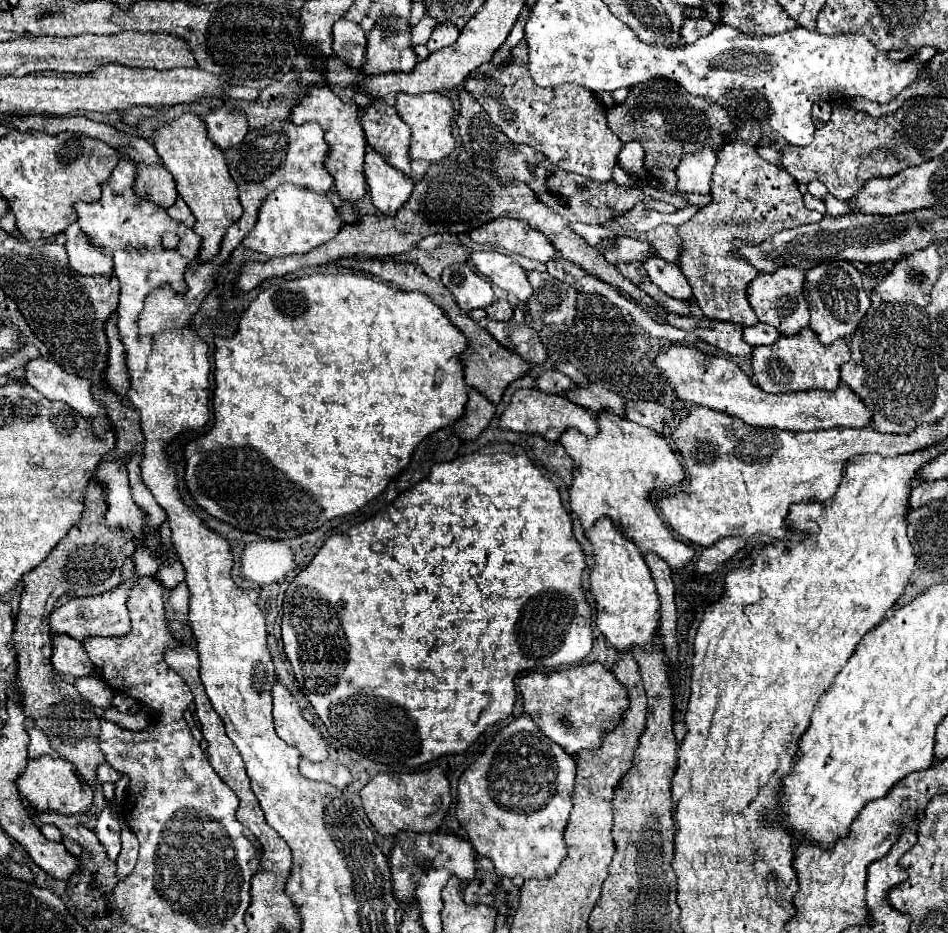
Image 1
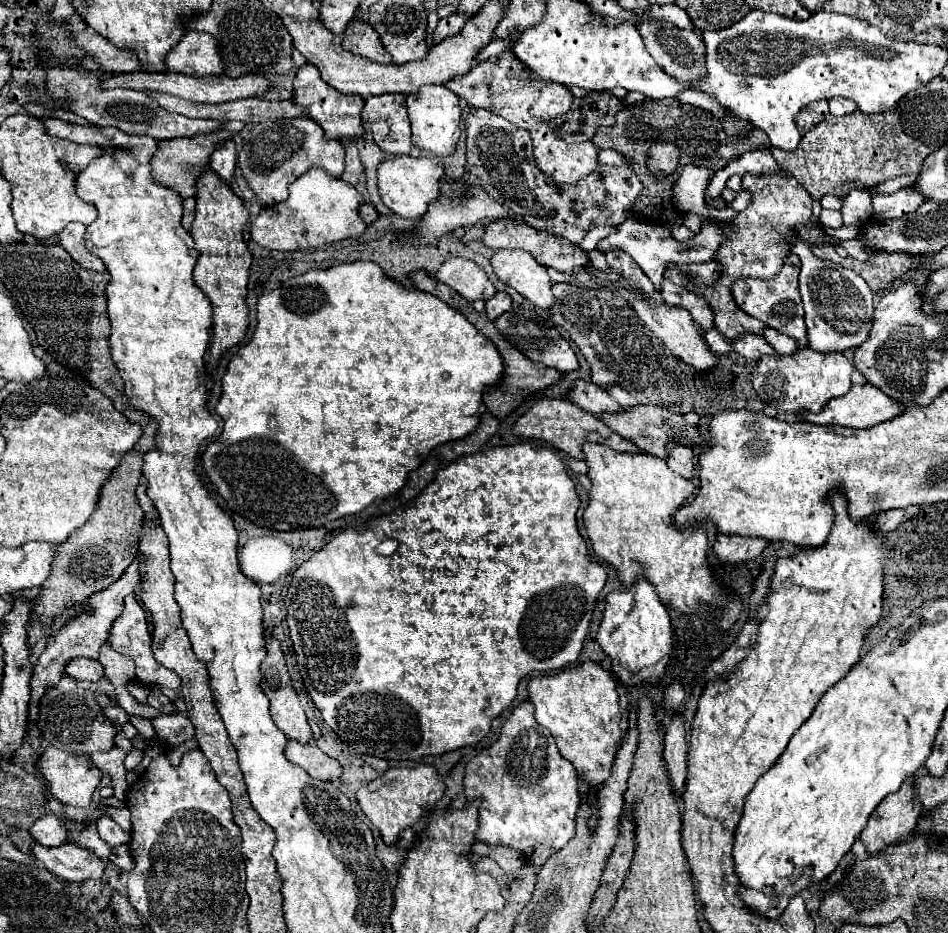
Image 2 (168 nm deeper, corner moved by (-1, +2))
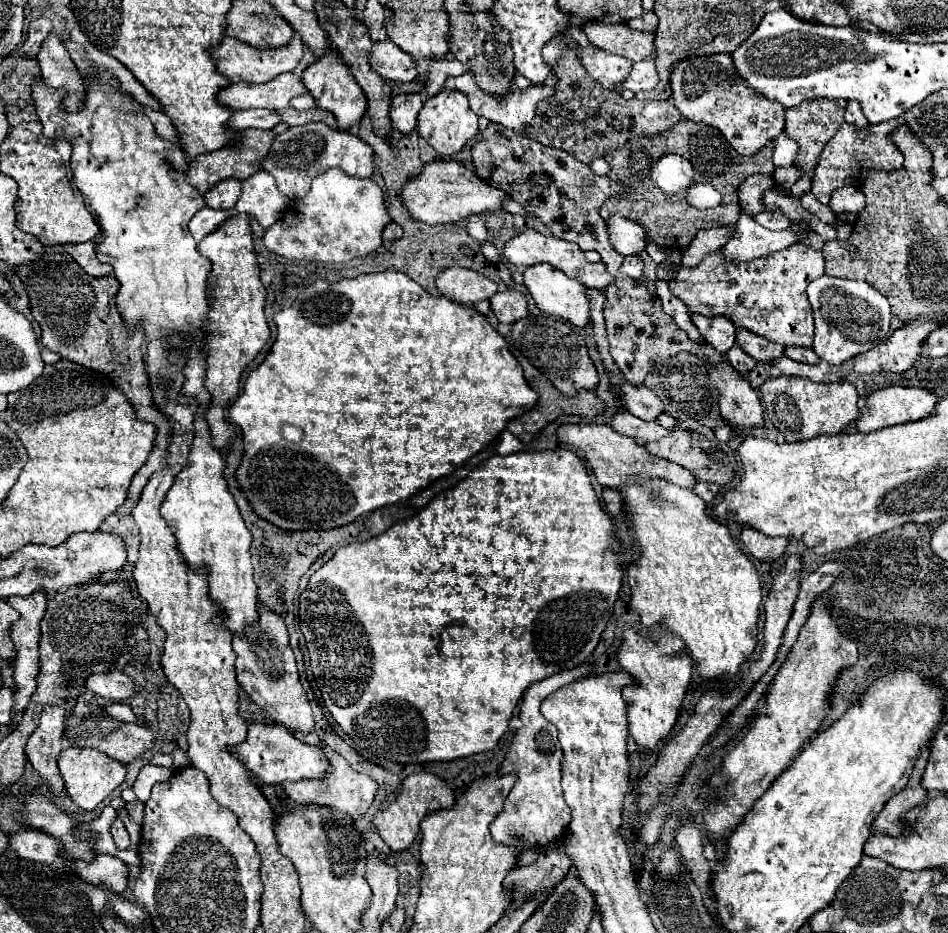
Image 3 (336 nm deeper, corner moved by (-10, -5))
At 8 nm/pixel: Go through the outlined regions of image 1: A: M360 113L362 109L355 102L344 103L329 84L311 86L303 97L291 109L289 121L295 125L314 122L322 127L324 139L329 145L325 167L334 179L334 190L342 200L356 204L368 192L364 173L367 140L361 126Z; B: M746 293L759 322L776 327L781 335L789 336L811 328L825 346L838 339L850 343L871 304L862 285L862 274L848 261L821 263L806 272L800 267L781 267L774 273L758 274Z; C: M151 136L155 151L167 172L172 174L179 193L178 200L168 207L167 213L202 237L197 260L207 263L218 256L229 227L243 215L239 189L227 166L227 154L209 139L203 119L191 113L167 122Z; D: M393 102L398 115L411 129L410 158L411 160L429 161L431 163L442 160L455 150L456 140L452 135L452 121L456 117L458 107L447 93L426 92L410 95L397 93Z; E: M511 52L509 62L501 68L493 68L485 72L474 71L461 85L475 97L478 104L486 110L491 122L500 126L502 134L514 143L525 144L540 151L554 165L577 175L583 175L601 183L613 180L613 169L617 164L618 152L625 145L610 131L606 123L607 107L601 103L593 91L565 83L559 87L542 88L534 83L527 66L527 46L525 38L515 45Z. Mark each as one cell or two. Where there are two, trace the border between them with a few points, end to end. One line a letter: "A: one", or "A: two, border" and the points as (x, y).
A: one
B: two, border (805, 272), (802, 293), (809, 309), (809, 327)
C: two, border (179, 195), (194, 218), (191, 228)
D: one
E: one

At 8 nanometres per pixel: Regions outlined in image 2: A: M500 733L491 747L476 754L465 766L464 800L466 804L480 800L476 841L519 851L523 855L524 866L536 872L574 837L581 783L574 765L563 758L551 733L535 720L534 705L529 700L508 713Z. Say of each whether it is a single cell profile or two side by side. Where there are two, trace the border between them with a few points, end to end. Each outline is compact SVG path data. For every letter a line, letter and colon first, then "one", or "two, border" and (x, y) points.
A: one

